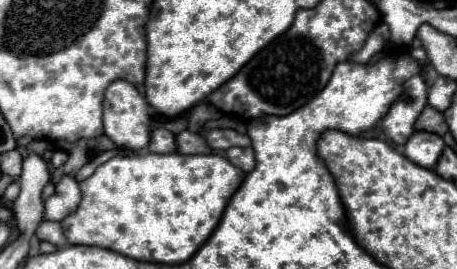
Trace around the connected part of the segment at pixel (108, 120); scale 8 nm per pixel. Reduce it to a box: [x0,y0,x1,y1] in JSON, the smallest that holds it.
[103,81,151,153]

